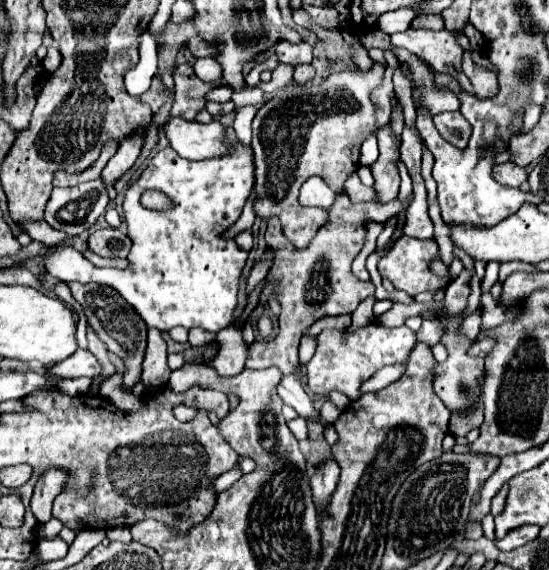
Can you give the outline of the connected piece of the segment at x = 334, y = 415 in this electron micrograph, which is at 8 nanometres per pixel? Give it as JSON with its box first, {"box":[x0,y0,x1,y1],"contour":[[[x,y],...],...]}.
{"box":[321,400,341,424],"contour":[[[327,400],[327,402],[321,406],[321,418],[323,418],[323,422],[327,422],[327,424],[333,424],[340,415],[341,411],[331,400]]]}

